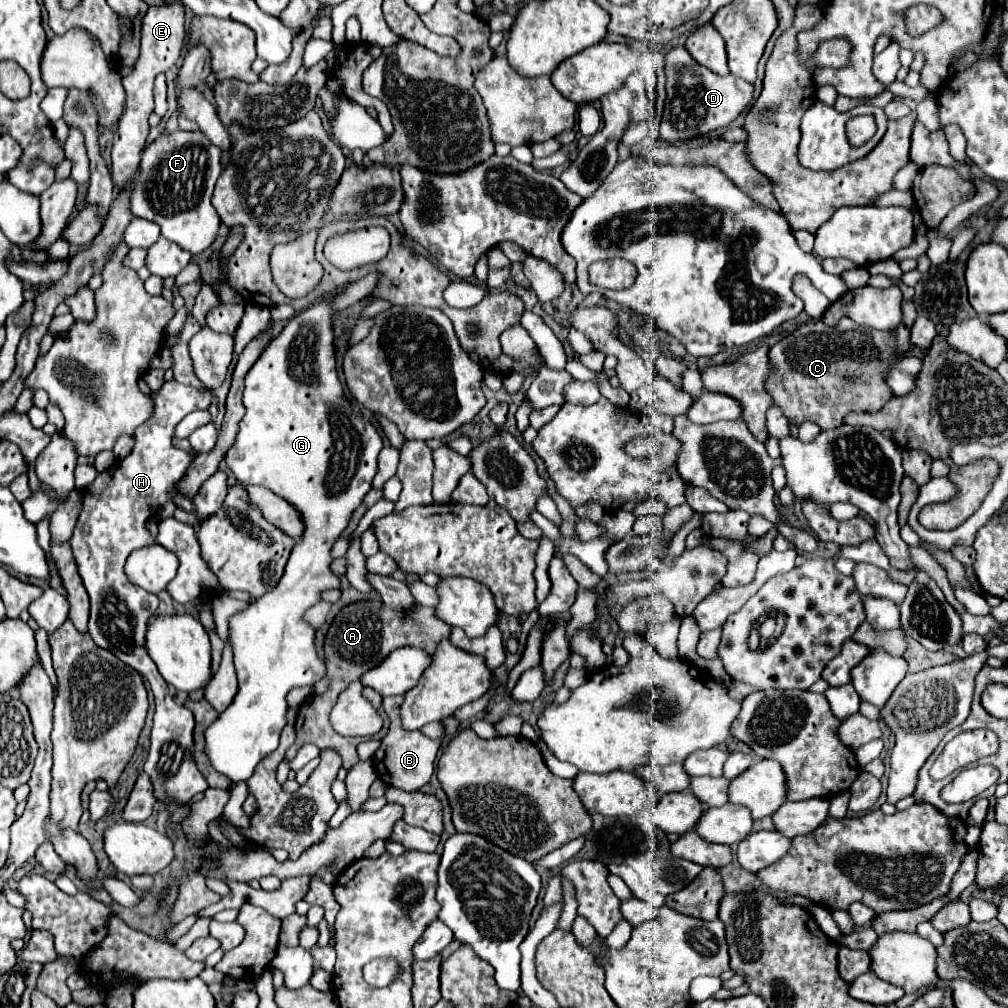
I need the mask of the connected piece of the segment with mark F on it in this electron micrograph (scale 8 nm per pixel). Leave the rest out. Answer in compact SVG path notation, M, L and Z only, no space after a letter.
M173 132L173 134L159 134L141 154L141 176L137 180L137 188L131 196L131 210L133 216L151 220L161 226L161 234L179 244L183 250L191 252L193 256L201 254L209 248L219 232L219 216L211 204L215 182L221 174L221 150L213 146L203 132Z

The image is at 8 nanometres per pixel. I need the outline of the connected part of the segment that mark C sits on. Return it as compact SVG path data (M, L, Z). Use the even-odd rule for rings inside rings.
M905 300L901 326L887 332L863 328L849 318L843 318L833 328L823 322L807 322L771 348L773 372L767 380L767 392L795 426L811 420L821 430L831 430L839 428L849 412L877 412L893 396L885 382L887 368L897 354L913 350L909 334L915 318L915 306Z

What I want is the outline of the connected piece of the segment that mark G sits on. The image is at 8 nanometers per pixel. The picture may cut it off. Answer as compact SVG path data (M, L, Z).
M325 296L319 304L299 312L285 328L279 336L275 336L269 344L267 344L267 350L261 352L259 360L251 366L251 370L247 372L245 376L245 390L243 390L243 406L245 406L245 416L243 420L239 422L239 432L235 436L235 444L227 450L227 456L225 456L225 466L227 470L233 474L233 478L247 486L247 484L259 484L259 486L265 486L267 490L275 492L277 496L285 498L291 506L295 506L295 510L299 510L299 514L303 516L303 536L301 540L295 544L295 548L291 550L291 556L289 556L289 562L287 562L287 568L285 568L285 574L281 576L279 584L275 590L267 592L265 596L257 598L255 602L249 602L249 606L243 610L243 612L237 612L229 618L229 644L233 648L233 662L235 662L235 668L237 668L237 678L239 678L239 692L233 700L233 704L219 716L219 720L215 720L207 732L205 732L205 752L213 764L213 768L221 774L225 774L233 784L237 782L245 782L251 778L255 766L261 762L261 758L265 758L267 754L271 754L277 746L279 746L279 734L285 726L285 712L287 712L287 702L285 702L285 696L291 688L297 688L297 686L311 686L315 684L317 680L321 680L325 676L325 660L319 658L317 650L315 650L315 628L311 624L307 624L303 620L303 614L307 608L311 608L313 604L317 604L321 600L321 592L325 590L331 590L331 588L339 588L341 586L341 578L337 574L331 572L331 562L333 562L333 556L331 556L331 548L335 544L335 540L341 536L341 532L347 528L349 520L351 520L351 514L353 510L363 502L363 496L371 490L371 480L377 472L377 454L381 452L383 448L383 438L379 434L379 430L363 420L351 406L351 402L345 398L345 392L343 392L343 386L339 382L339 376L337 376L337 366L335 366L335 332L333 332L333 318L335 318L337 310L333 308L333 296Z

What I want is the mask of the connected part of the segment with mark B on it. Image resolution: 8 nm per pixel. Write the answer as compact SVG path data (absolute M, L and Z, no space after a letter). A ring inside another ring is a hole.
M403 696L385 698L383 706L391 718L391 730L381 740L381 748L373 756L373 768L387 786L397 786L401 790L412 792L429 782L433 774L433 762L437 758L437 750L441 748L441 740L431 740L423 732L407 732L401 726L401 716L399 716L401 704L403 704Z

